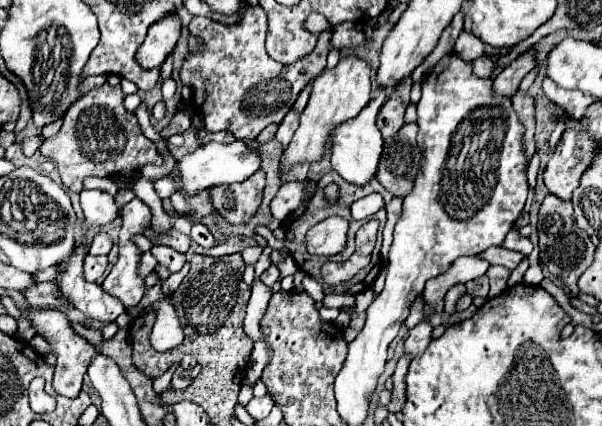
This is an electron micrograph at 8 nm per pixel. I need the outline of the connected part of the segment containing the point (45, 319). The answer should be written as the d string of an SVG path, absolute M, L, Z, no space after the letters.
M21 309L21 315L33 323L33 327L37 329L37 335L45 337L45 341L51 345L51 353L57 357L53 389L63 397L77 397L77 393L81 391L83 377L87 373L87 367L89 367L89 359L93 359L93 355L97 355L99 351L85 337L81 337L73 331L69 317L61 311L55 311L55 309L43 309L43 311L41 309Z

